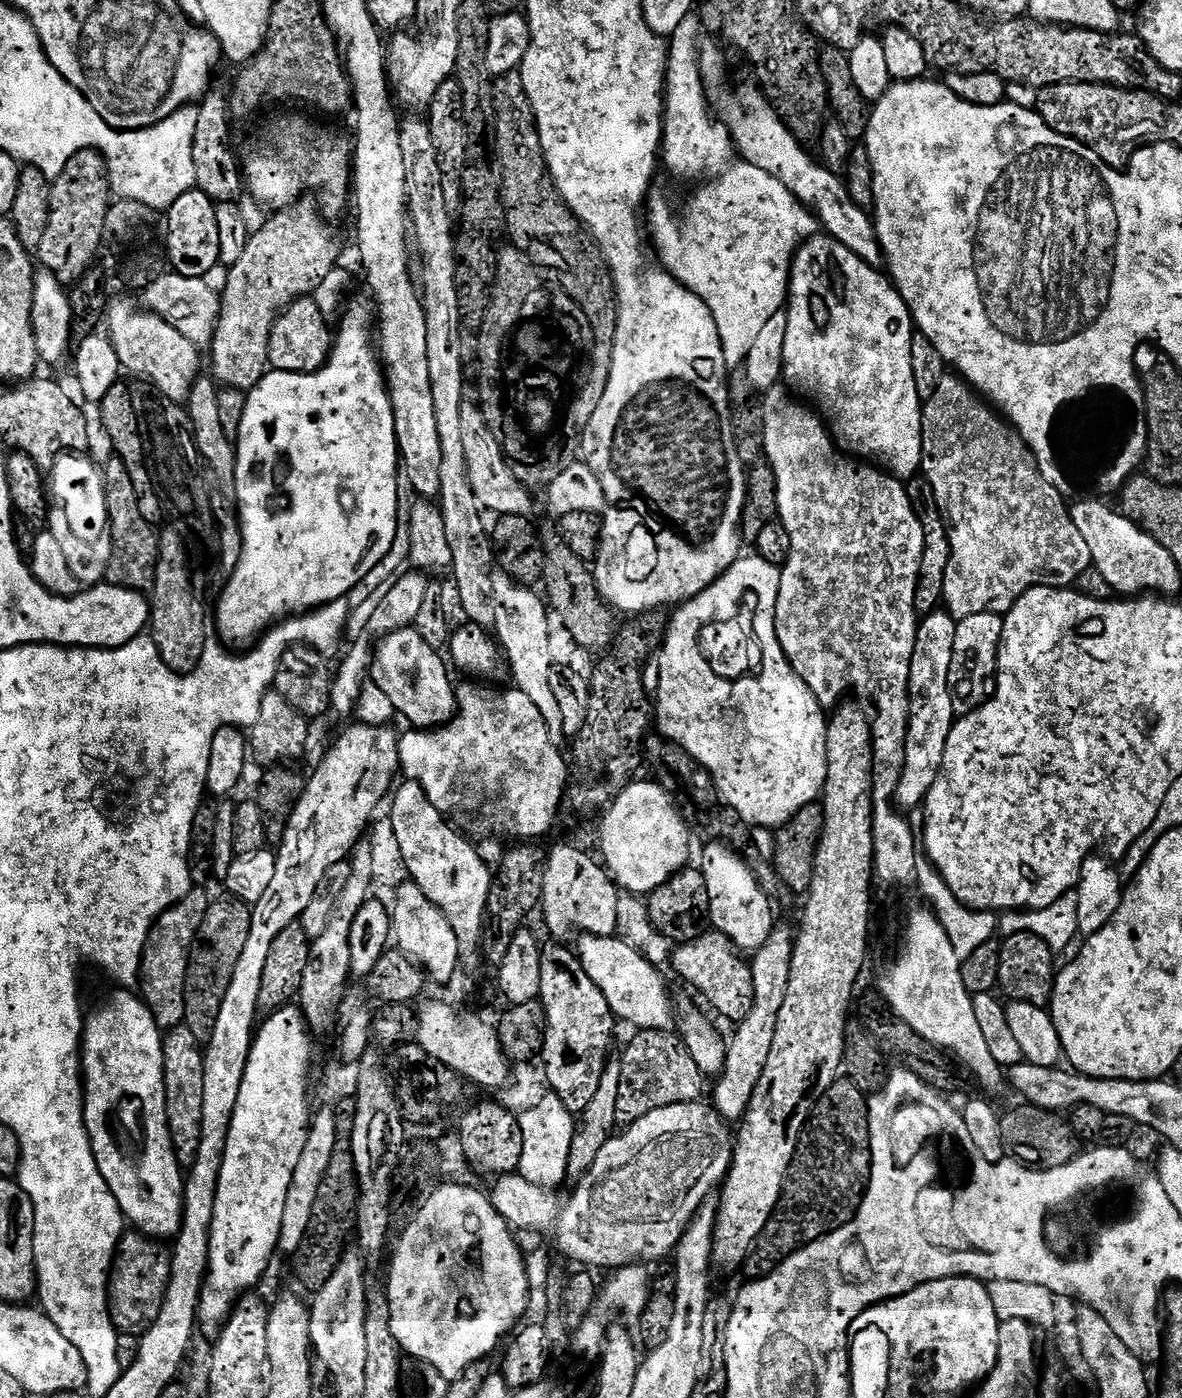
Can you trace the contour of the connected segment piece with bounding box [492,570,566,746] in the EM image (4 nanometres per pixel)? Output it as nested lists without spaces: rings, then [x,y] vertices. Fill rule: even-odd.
[[[499,570],[493,571],[492,581],[494,582],[494,618],[496,619],[494,636],[498,641],[499,647],[502,649],[506,668],[512,671],[511,683],[522,694],[526,694],[526,698],[530,698],[530,702],[534,702],[534,706],[538,709],[538,714],[542,714],[542,718],[546,722],[546,730],[550,732],[550,738],[554,743],[557,746],[563,745],[566,737],[562,730],[562,710],[558,707],[558,701],[556,701],[550,687],[550,670],[554,667],[554,659],[552,660],[552,632],[548,629],[548,616],[550,620],[549,609],[541,597],[540,601],[532,593],[535,591],[531,587],[517,584],[505,572]]]

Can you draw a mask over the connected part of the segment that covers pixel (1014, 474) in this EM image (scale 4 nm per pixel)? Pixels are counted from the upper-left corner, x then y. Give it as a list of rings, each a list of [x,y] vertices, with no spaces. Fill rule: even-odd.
[[[956,374],[944,375],[942,382],[938,382],[938,390],[934,390],[934,394],[923,401],[922,411],[924,414],[922,418],[924,441],[922,442],[922,462],[920,463],[922,476],[923,479],[930,482],[930,486],[934,486],[938,506],[943,512],[948,526],[950,558],[949,564],[946,566],[943,594],[943,603],[946,605],[948,615],[959,622],[979,612],[1006,614],[1016,605],[1018,598],[1022,598],[1022,594],[1026,594],[1032,588],[1071,589],[1076,583],[1078,574],[1093,567],[1090,546],[1086,546],[1086,538],[1082,538],[1081,531],[1074,526],[1065,496],[1058,494],[1058,490],[1044,480],[1036,466],[1036,457],[1029,452],[1026,442],[1017,434],[1011,423],[999,411],[993,410],[989,401],[981,396],[967,380]]]

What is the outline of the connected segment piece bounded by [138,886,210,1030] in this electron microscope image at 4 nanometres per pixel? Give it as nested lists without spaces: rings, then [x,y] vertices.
[[[200,886],[193,887],[192,891],[186,894],[186,898],[182,898],[159,916],[148,935],[140,959],[138,992],[144,1005],[150,1010],[154,1022],[162,1030],[171,1030],[184,1024],[188,955],[192,952],[192,943],[196,941],[198,930],[204,925],[209,903],[210,896],[207,896]]]

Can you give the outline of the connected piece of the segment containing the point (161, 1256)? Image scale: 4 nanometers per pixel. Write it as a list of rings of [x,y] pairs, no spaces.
[[[125,1231],[120,1238],[108,1281],[108,1313],[121,1333],[143,1334],[158,1318],[166,1298],[172,1262],[163,1243],[143,1232]]]

